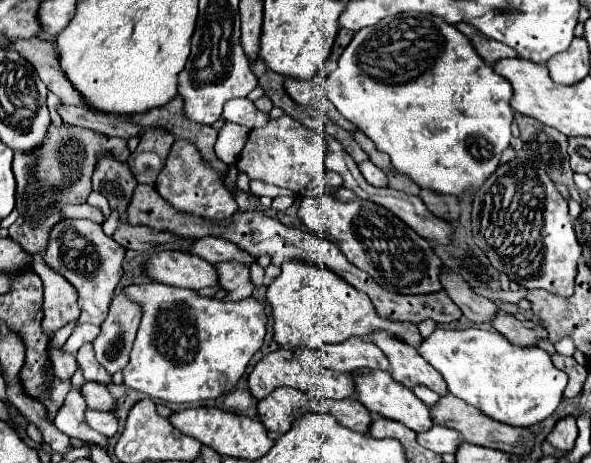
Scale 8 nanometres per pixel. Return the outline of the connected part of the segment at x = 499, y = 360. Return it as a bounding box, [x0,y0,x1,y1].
[418,328,568,428]

